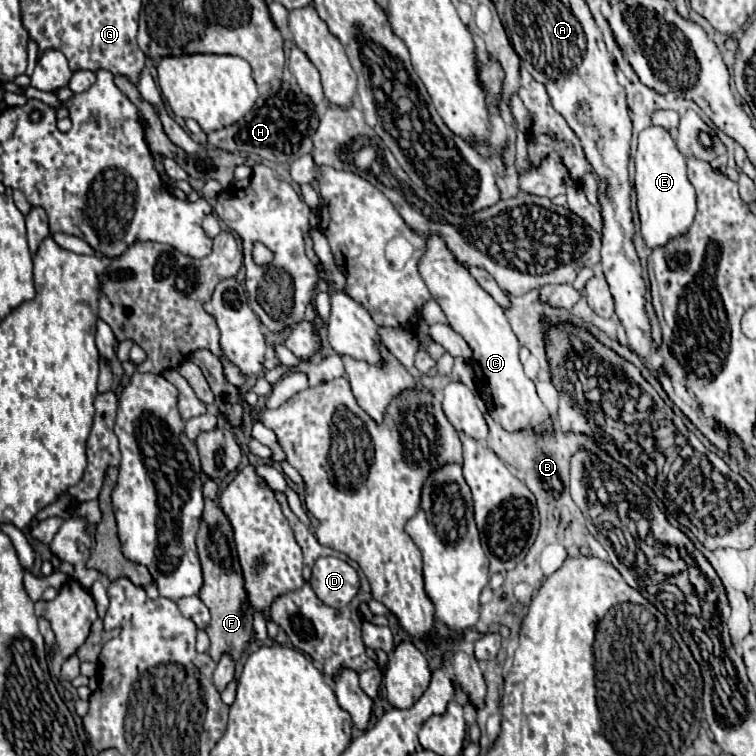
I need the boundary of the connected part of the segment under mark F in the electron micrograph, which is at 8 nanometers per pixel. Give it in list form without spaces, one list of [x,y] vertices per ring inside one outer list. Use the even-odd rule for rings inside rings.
[[[207,478],[203,484],[203,496],[205,496],[205,510],[201,516],[201,526],[197,532],[197,550],[203,566],[203,588],[199,592],[199,598],[205,602],[205,606],[211,612],[211,622],[207,626],[207,634],[211,640],[209,656],[219,662],[219,656],[223,652],[231,652],[231,656],[237,660],[247,642],[253,634],[253,612],[247,604],[247,594],[243,588],[243,574],[239,568],[237,554],[233,550],[233,528],[225,516],[225,512],[219,506],[219,486],[215,480]]]

